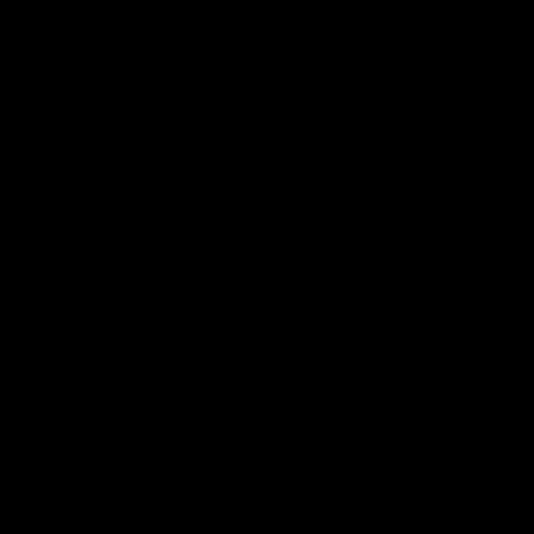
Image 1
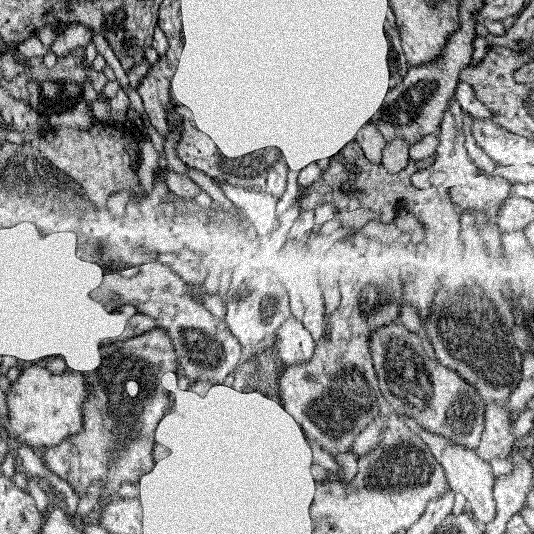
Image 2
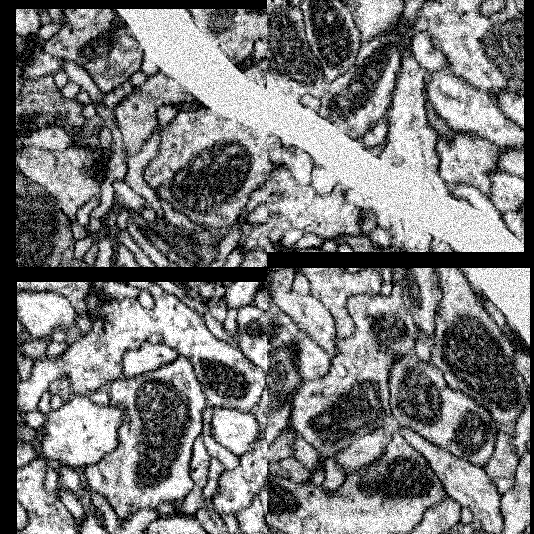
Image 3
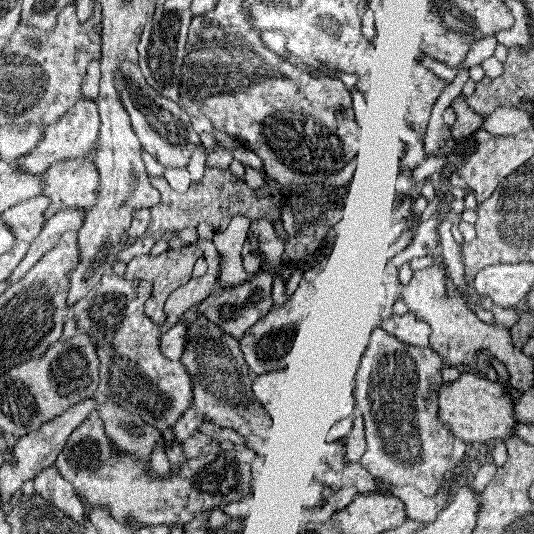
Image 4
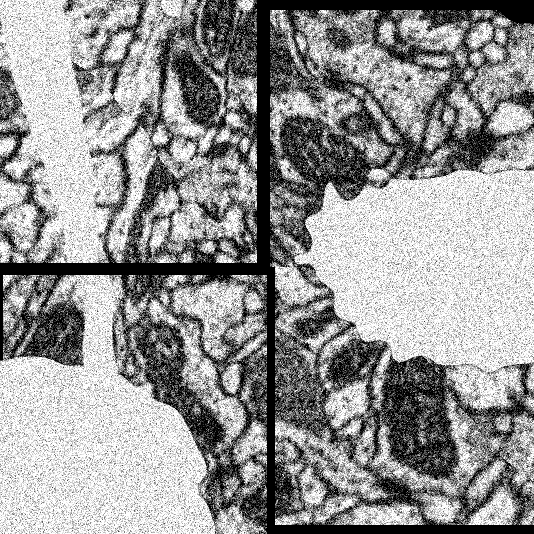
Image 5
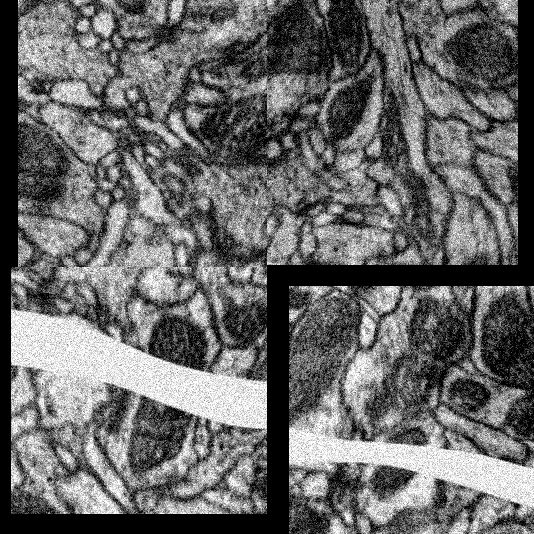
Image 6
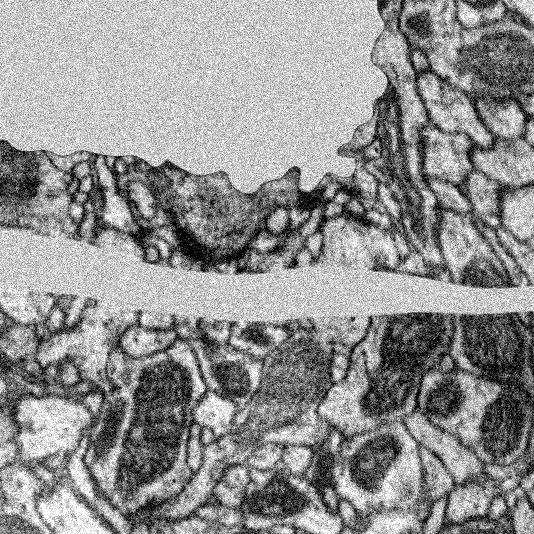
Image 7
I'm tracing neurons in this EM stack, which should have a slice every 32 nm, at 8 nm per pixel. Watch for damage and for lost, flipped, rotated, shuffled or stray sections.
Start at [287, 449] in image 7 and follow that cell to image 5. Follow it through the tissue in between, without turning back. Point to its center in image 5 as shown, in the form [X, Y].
[250, 472]

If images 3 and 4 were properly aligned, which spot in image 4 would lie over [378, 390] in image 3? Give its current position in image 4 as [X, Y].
[112, 367]

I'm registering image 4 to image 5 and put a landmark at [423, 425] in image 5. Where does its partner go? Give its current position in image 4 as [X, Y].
[401, 426]

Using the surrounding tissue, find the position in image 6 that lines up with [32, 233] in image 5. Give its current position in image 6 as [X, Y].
[496, 183]

